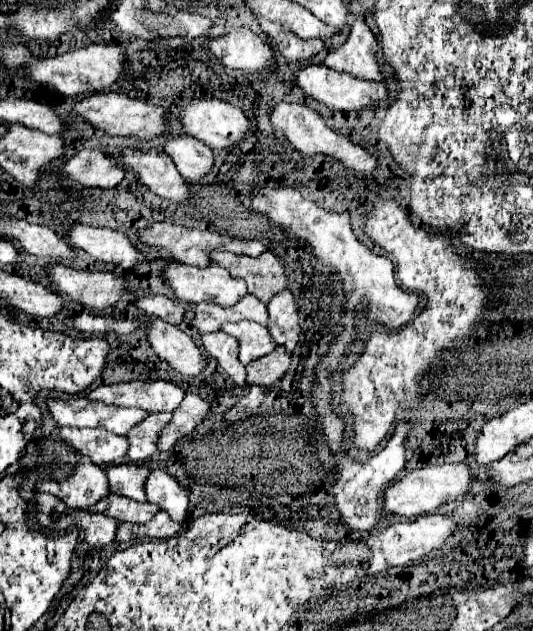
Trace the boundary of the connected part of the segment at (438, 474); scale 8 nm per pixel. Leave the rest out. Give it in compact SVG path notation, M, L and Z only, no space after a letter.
M466 462L460 464L442 464L442 466L428 466L420 470L408 472L404 478L396 480L386 492L384 492L384 512L386 514L398 514L404 518L422 516L428 512L434 512L440 504L452 502L456 498L464 498L472 484L472 476Z

